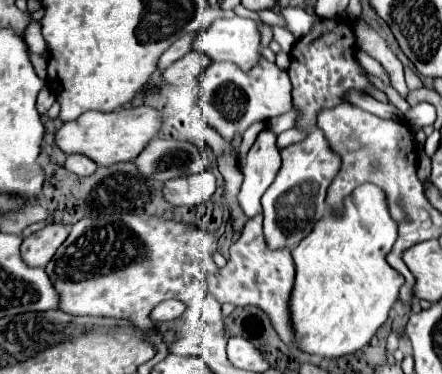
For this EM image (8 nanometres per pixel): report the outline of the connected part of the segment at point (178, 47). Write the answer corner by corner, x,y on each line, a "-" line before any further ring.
193,33
193,35
185,35
185,37
177,39
177,41
175,41
175,43
161,55
161,59
159,59
159,63
157,63
157,69
163,71
163,69
167,69
171,63
175,63
177,59
181,59
185,53
189,53
195,35
197,35
197,33

